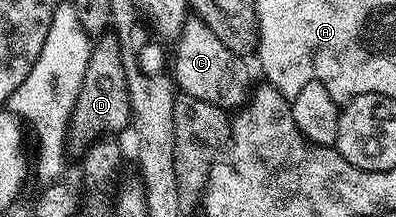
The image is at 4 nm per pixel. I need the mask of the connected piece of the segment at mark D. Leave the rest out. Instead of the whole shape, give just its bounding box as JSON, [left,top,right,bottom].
[67,31,131,154]

